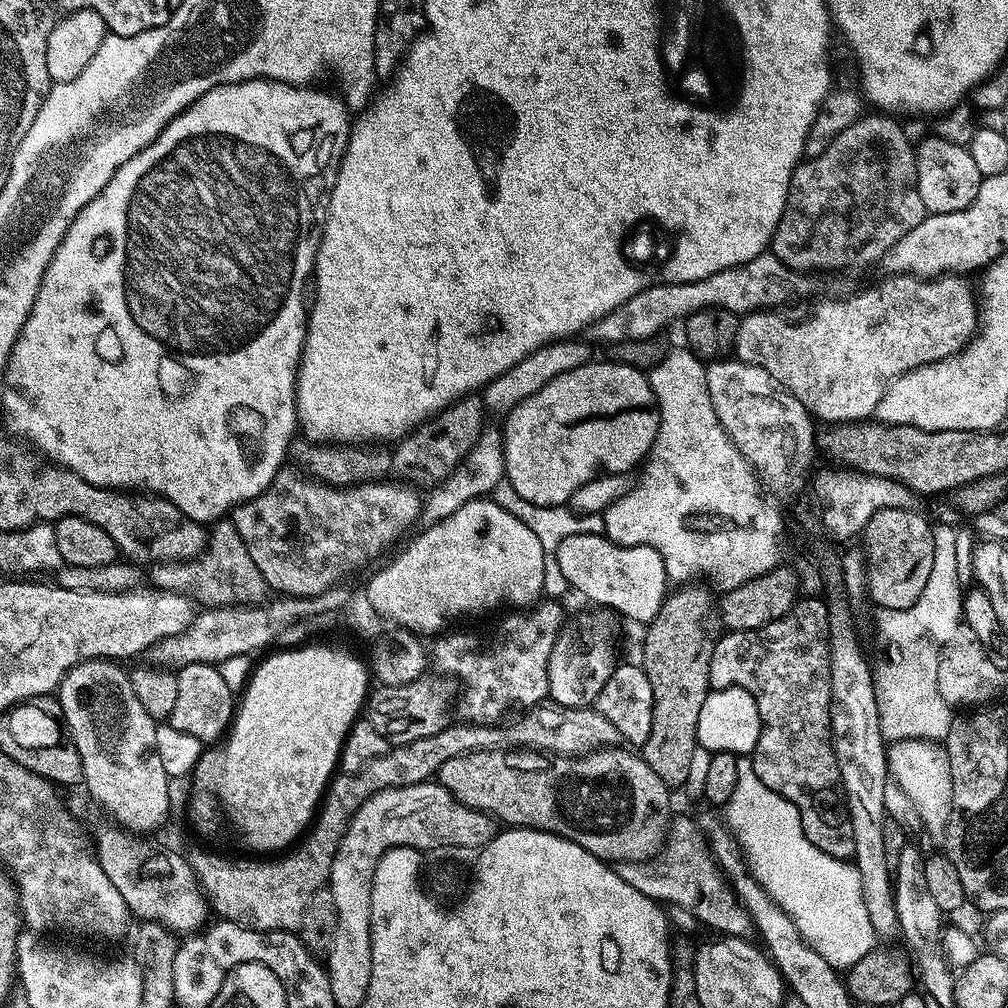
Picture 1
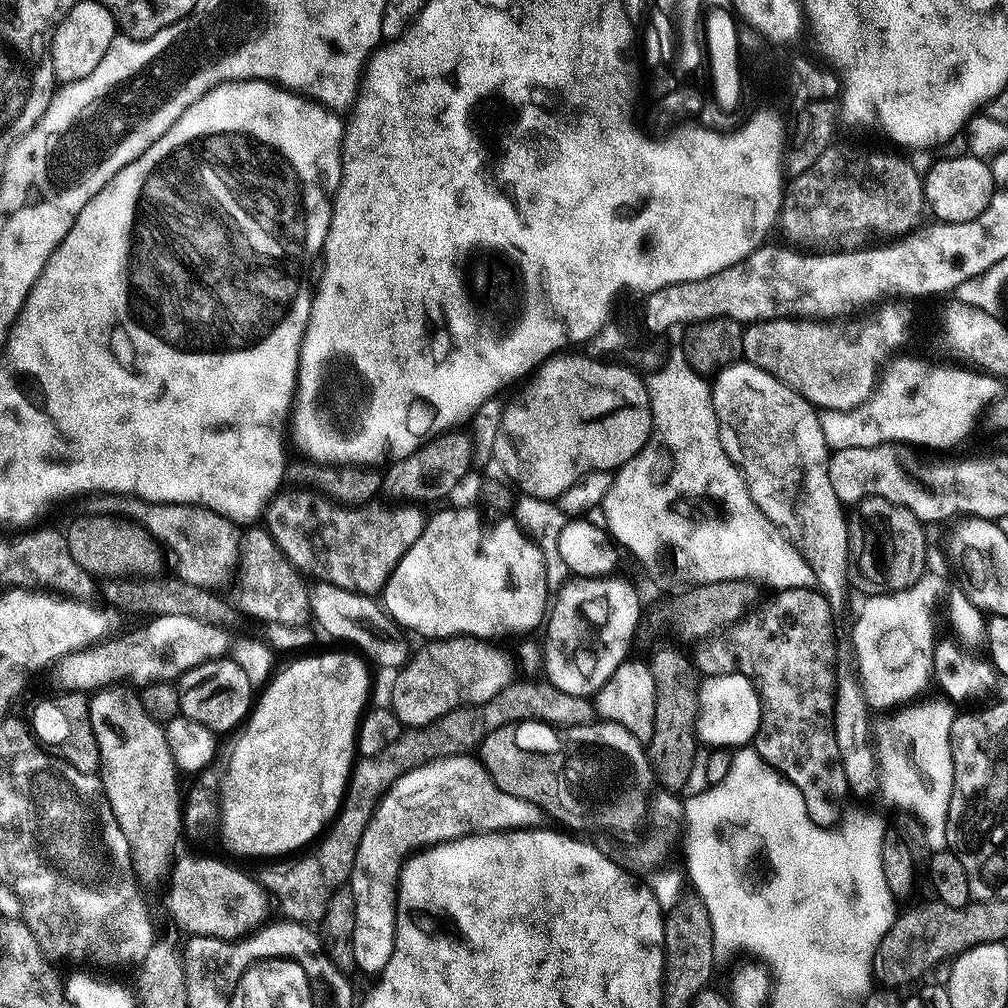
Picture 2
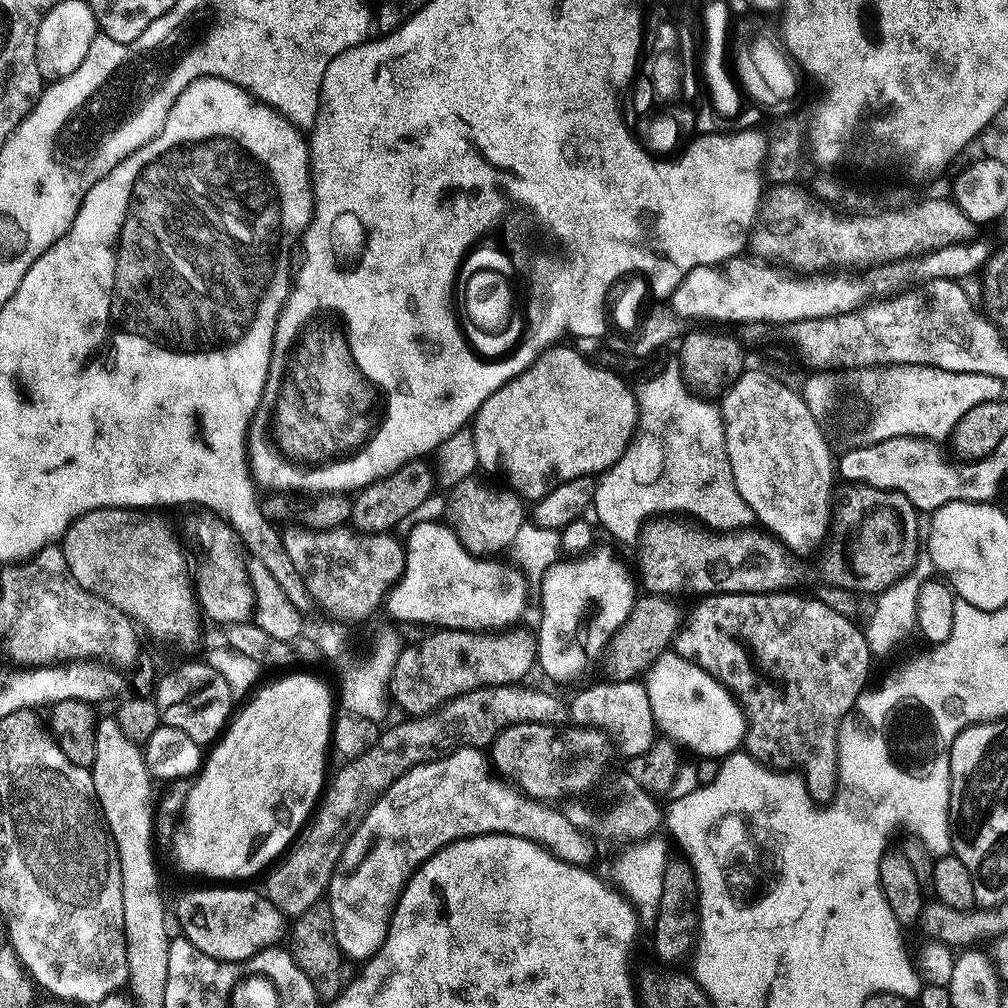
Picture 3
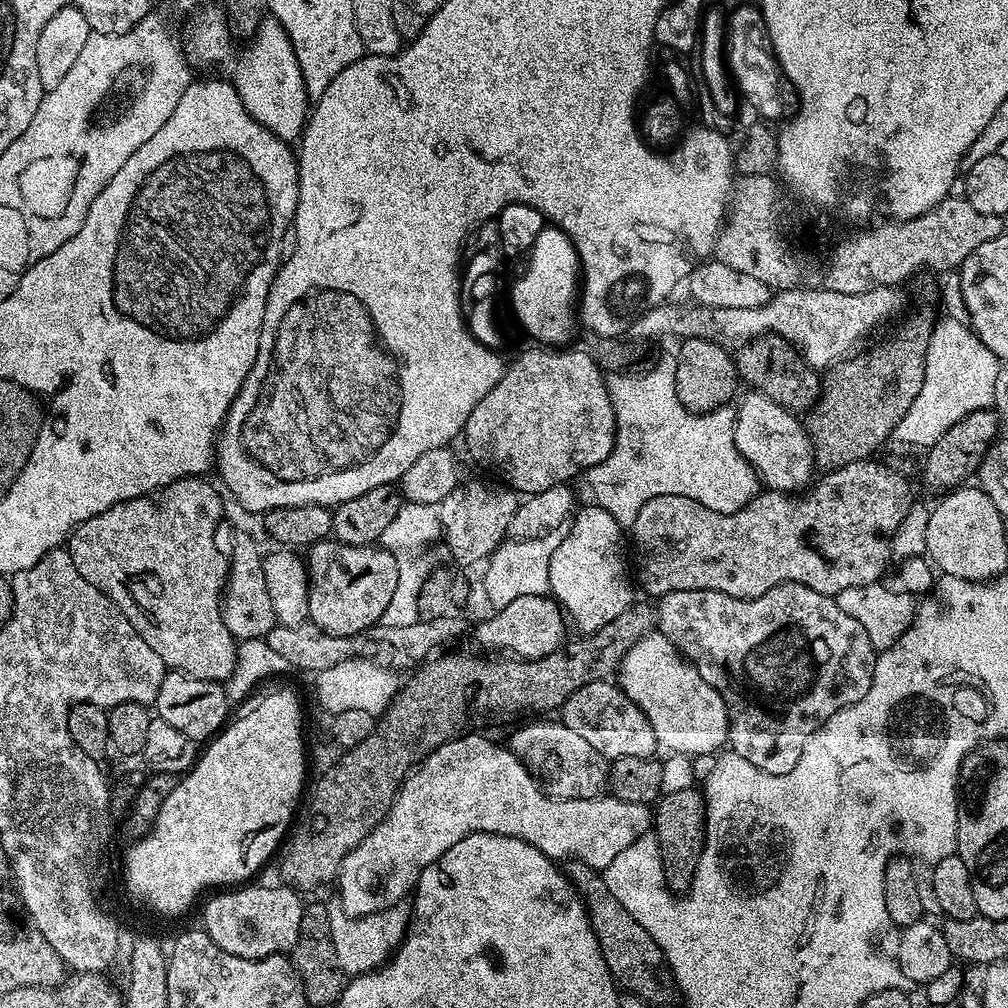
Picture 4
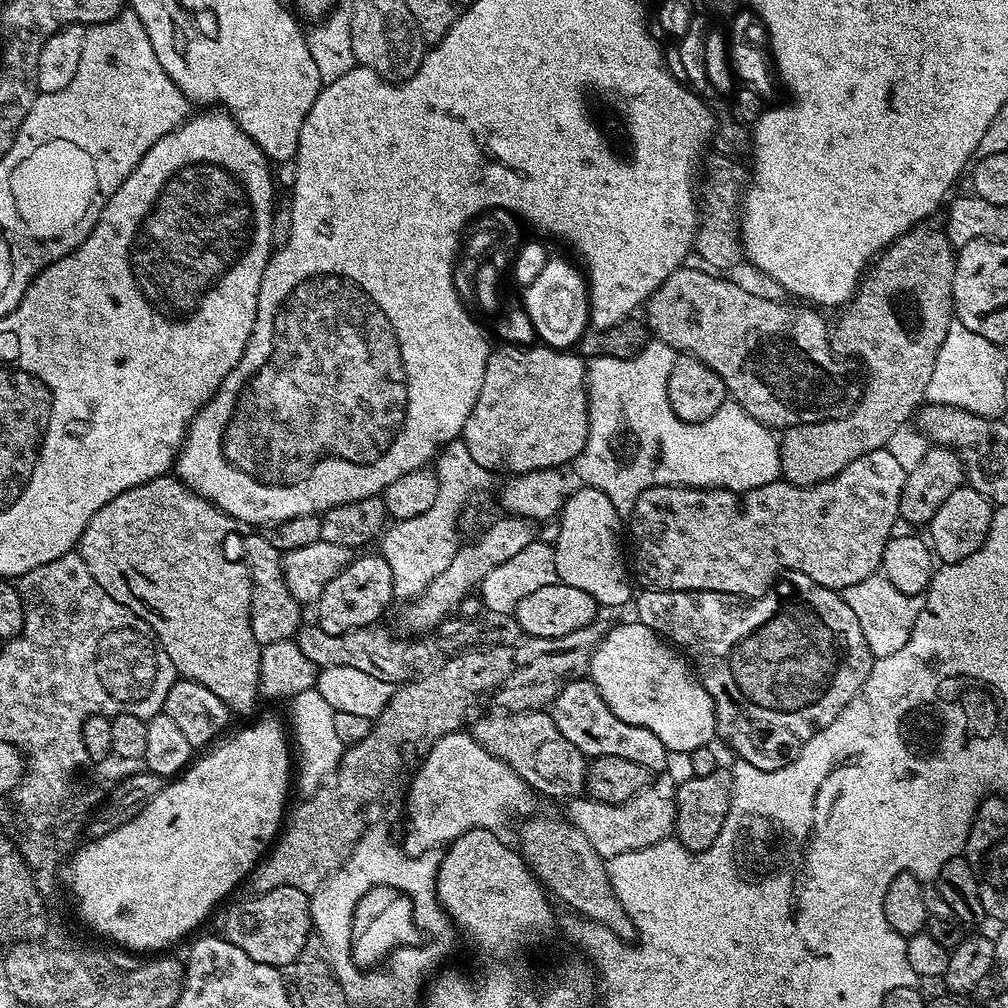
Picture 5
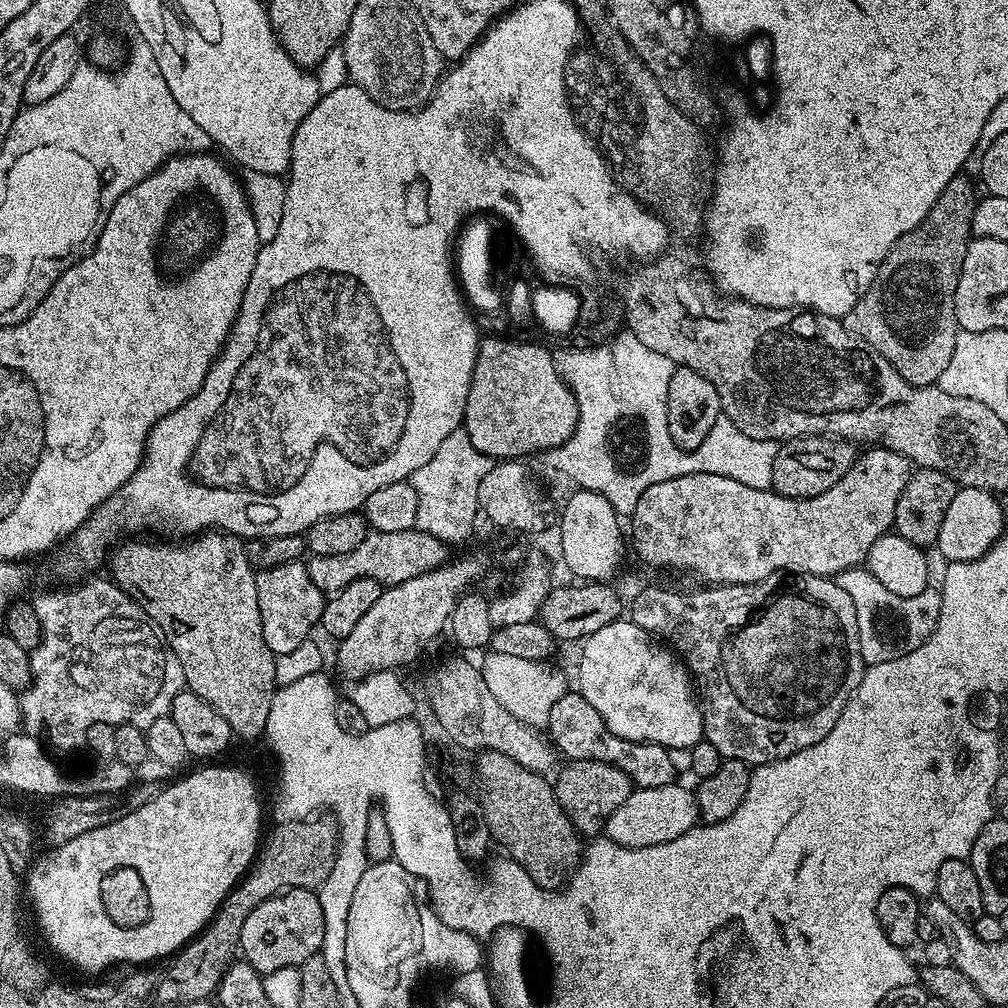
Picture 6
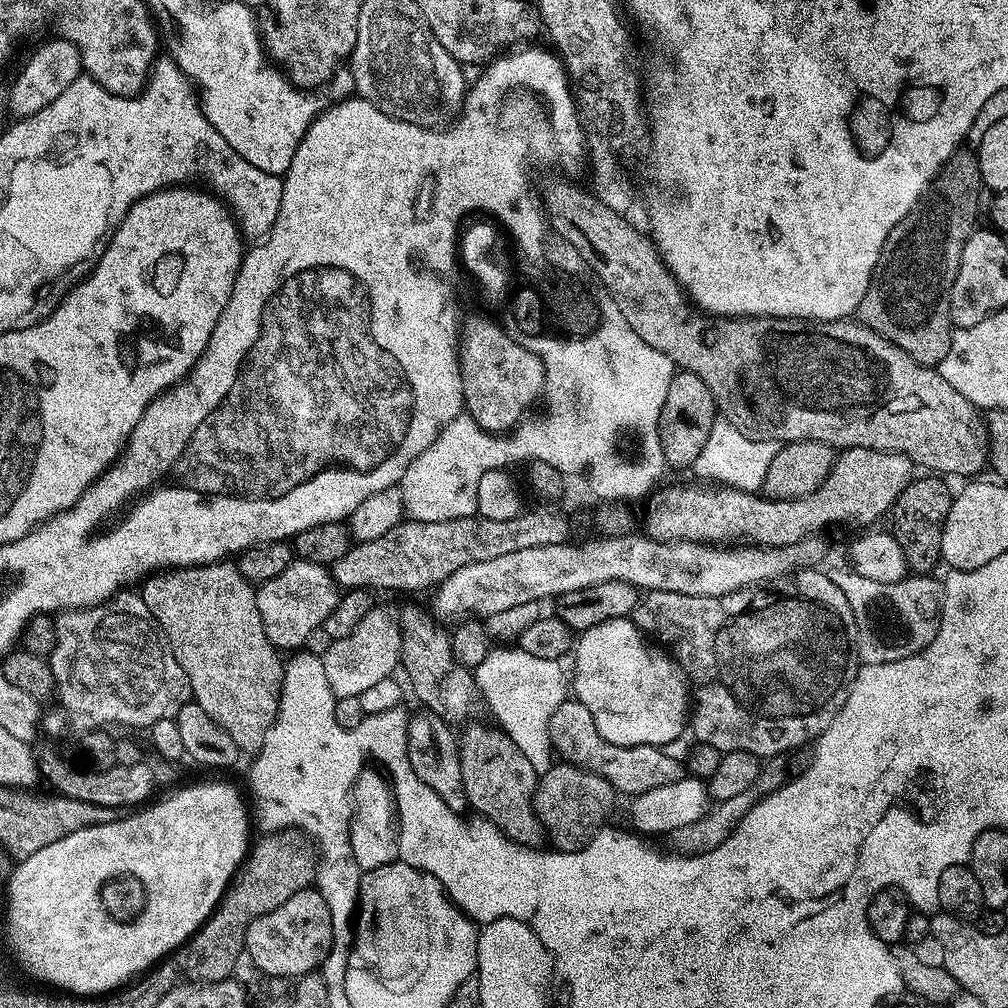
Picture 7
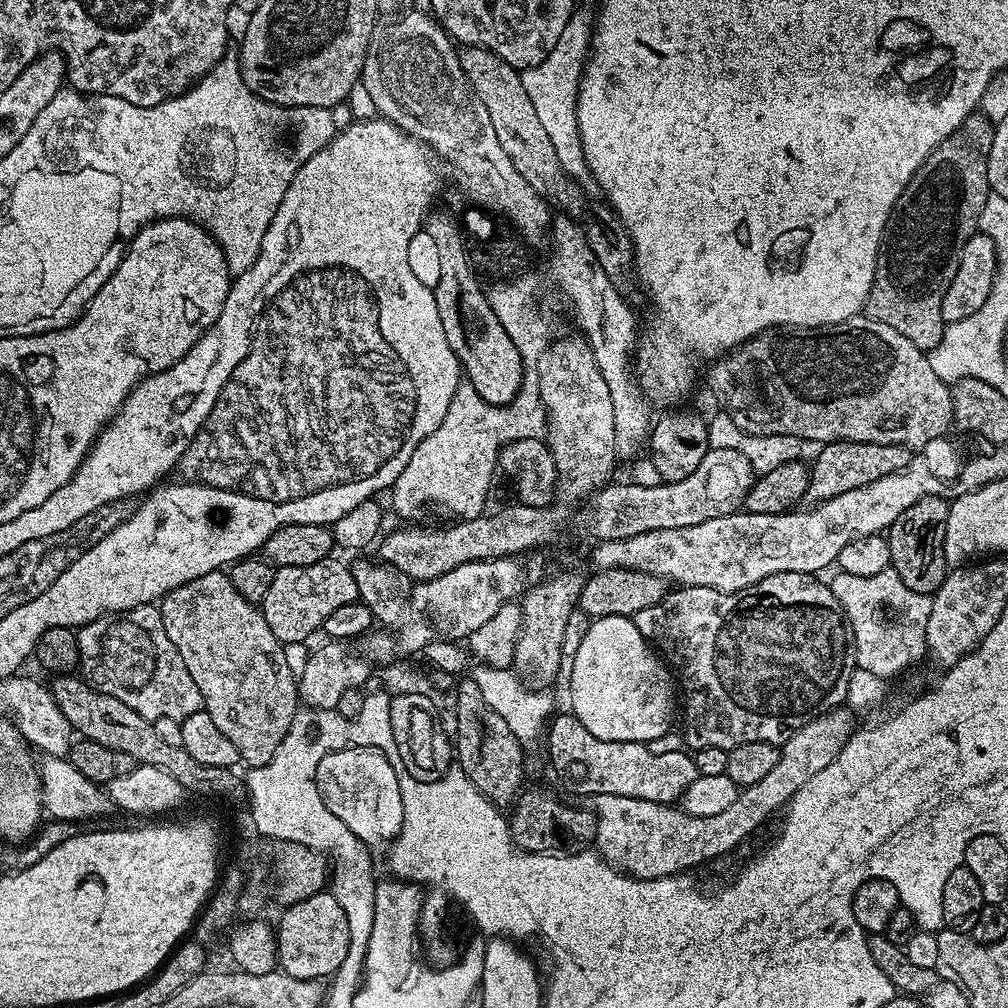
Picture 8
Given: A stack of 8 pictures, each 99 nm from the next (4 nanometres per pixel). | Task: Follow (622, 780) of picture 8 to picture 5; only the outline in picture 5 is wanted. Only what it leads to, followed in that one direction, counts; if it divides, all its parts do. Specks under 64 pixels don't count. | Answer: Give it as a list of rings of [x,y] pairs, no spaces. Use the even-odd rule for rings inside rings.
[[[581,678],[566,685],[550,705],[550,713],[562,736],[576,746],[585,758],[626,758],[630,762],[638,762],[638,766],[642,766],[650,774],[663,773],[668,748],[662,746],[662,741],[655,734],[650,734],[650,730],[642,726],[630,726],[630,722],[622,722],[622,718],[614,715],[592,685],[591,679]]]

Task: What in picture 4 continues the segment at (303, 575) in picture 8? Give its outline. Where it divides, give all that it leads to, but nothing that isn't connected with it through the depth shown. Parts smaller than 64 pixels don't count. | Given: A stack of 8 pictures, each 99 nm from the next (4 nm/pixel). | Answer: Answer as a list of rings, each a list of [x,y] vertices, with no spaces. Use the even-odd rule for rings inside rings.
[[[248,532],[238,533],[232,544],[228,586],[224,590],[222,607],[226,630],[230,630],[230,634],[240,642],[264,638],[278,624],[278,609],[274,602],[270,602],[270,590],[266,590],[264,562],[261,553],[256,553],[256,544]]]

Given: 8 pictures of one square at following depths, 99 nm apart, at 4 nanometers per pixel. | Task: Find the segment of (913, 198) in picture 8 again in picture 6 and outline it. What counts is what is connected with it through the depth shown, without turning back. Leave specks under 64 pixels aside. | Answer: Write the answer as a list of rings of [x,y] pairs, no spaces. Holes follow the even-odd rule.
[[[964,174],[949,182],[924,221],[890,246],[874,282],[843,317],[846,327],[900,369],[902,378],[917,388],[935,385],[954,354],[958,331],[954,294],[968,241],[973,239],[972,214],[978,199],[977,185],[971,182]]]

